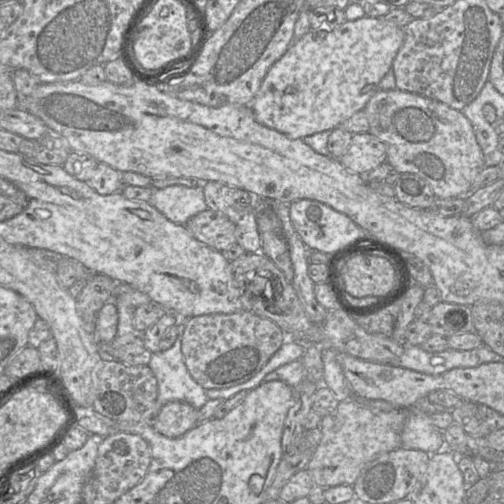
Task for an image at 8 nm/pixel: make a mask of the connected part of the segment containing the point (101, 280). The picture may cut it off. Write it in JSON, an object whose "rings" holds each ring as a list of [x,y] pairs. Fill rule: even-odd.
{"rings":[[[92,274],[82,292],[75,298],[79,316],[91,333],[95,332],[97,314],[111,300],[117,281],[105,274]]]}

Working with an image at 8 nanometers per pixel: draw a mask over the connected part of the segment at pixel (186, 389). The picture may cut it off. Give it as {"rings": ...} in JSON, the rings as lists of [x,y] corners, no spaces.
{"rings":[[[191,317],[179,318],[176,342],[166,351],[153,353],[148,367],[158,382],[159,407],[180,401],[201,409],[208,401],[206,390],[190,375],[181,349],[183,333]]]}

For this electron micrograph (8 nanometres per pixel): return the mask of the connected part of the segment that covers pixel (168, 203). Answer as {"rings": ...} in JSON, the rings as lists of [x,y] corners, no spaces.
{"rings":[[[172,185],[154,189],[149,203],[176,224],[185,224],[198,213],[208,209],[201,186]]]}

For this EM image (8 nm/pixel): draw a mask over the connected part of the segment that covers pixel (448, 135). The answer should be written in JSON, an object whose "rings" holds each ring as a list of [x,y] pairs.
{"rings":[[[378,90],[363,109],[369,122],[368,133],[386,145],[387,161],[397,173],[412,173],[424,179],[437,199],[465,197],[471,184],[485,167],[482,150],[476,140],[471,122],[459,110],[416,93]]]}

